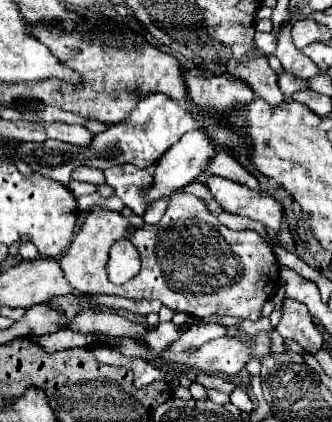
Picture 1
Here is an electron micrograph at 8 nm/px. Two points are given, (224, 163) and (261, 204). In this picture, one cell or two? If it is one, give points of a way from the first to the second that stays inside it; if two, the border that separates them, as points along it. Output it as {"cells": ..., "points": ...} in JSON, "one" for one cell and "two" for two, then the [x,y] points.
{"cells":"two","points":[[212,176],[224,177],[224,179],[234,181],[234,183],[247,185],[251,190],[257,192],[263,189]]}

